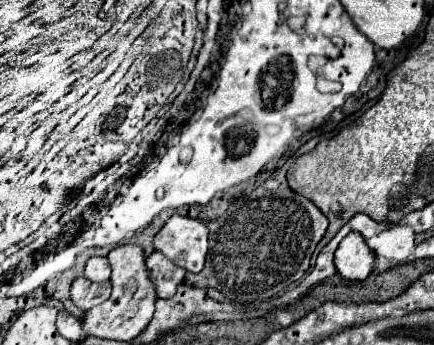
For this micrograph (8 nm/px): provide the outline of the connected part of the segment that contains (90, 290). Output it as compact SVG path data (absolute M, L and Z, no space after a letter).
M78 277L74 283L72 283L72 303L82 309L82 311L88 311L100 303L104 303L110 293L112 293L112 283L110 281L104 281L104 283L94 283L94 281L88 281L86 277Z

